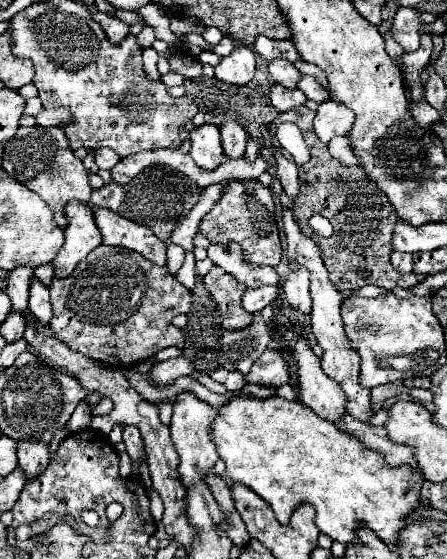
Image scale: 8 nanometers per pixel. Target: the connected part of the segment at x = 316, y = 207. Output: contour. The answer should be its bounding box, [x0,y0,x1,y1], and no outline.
[269,106,423,296]

